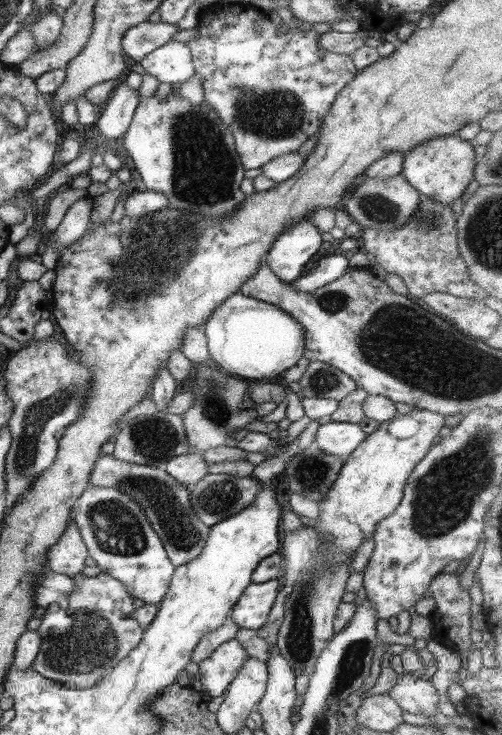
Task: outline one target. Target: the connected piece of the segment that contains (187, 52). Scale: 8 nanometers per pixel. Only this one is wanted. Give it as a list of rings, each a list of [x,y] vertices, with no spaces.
[[[174,39],[146,54],[139,63],[148,74],[158,78],[158,82],[166,84],[188,82],[195,74],[192,50],[188,44]]]

